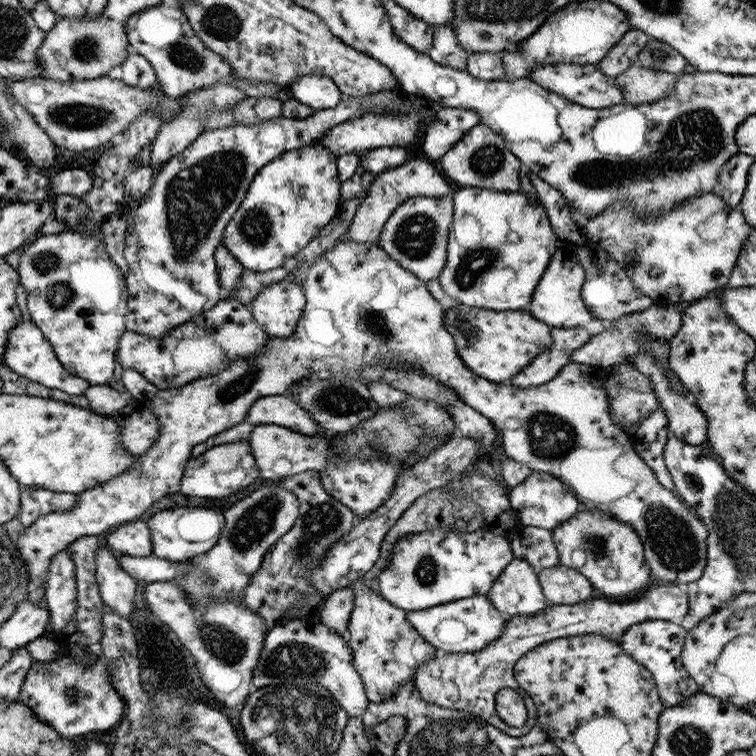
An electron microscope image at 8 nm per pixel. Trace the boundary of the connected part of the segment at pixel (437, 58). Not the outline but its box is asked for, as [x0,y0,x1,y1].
[427,26,469,71]

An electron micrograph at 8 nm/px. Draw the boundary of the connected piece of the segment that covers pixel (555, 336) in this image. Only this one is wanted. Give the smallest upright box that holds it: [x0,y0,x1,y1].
[508,326,590,388]

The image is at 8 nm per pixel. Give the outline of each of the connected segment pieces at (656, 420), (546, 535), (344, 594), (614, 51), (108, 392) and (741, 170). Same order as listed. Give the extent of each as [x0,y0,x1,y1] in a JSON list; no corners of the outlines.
[[622,409,673,492],[509,525,559,573],[315,586,354,637],[597,28,651,77],[82,384,132,416],[715,152,754,209]]

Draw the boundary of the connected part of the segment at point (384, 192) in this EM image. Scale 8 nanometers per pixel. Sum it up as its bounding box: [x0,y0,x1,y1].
[339,159,455,248]

